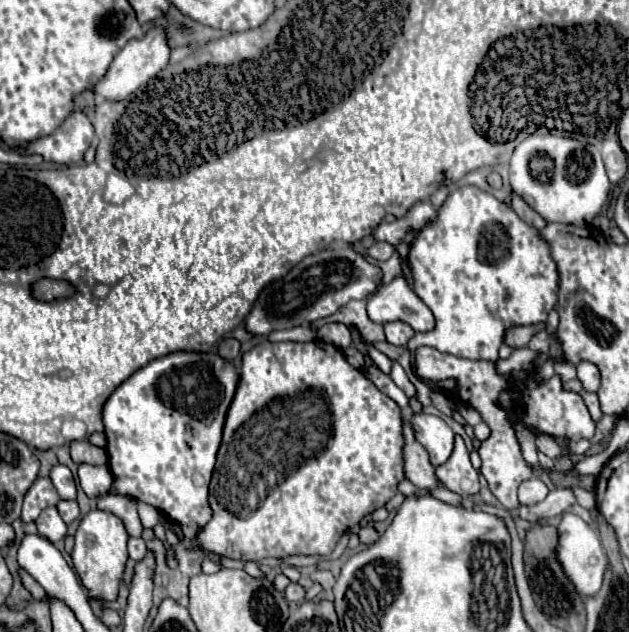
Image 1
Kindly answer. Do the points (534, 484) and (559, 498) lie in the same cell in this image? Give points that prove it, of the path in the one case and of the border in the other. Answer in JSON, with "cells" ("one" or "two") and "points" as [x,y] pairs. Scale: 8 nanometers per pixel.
{"cells":"two","points":[[521,505],[534,506],[535,504],[540,504],[544,499],[546,499],[549,491]]}

